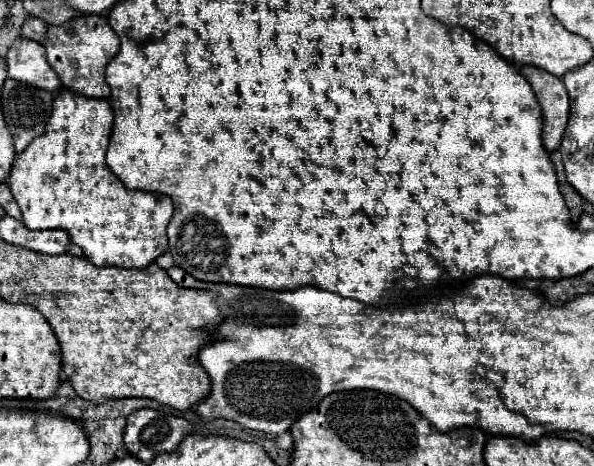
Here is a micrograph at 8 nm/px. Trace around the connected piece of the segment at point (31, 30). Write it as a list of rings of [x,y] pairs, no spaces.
[[[28,17],[28,21],[26,21],[26,23],[24,23],[24,27],[22,27],[22,37],[42,43],[42,41],[44,41],[44,37],[46,37],[46,27],[48,27],[48,25],[46,25],[42,19]]]

